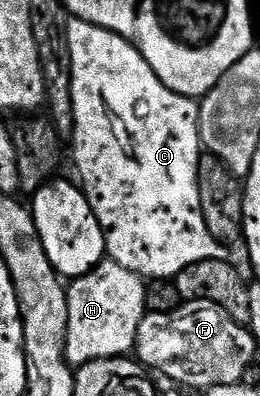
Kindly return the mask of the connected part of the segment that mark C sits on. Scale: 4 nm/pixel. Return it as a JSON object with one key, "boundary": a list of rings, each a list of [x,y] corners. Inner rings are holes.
{"boundary":[[[74,17],[67,20],[67,48],[71,54],[71,96],[73,97],[73,117],[75,128],[69,137],[69,143],[75,150],[75,167],[79,170],[78,182],[87,196],[89,205],[97,217],[97,221],[103,230],[103,236],[107,242],[107,255],[110,262],[117,265],[125,265],[133,273],[142,275],[147,281],[171,281],[189,265],[206,259],[227,259],[228,248],[218,243],[209,233],[205,225],[205,217],[201,209],[201,193],[199,192],[199,156],[201,144],[199,142],[199,105],[196,100],[185,97],[181,93],[173,93],[173,89],[166,87],[149,69],[149,61],[141,57],[141,53],[129,41],[125,41],[117,33],[113,33],[104,27],[93,25],[84,19]]]}

